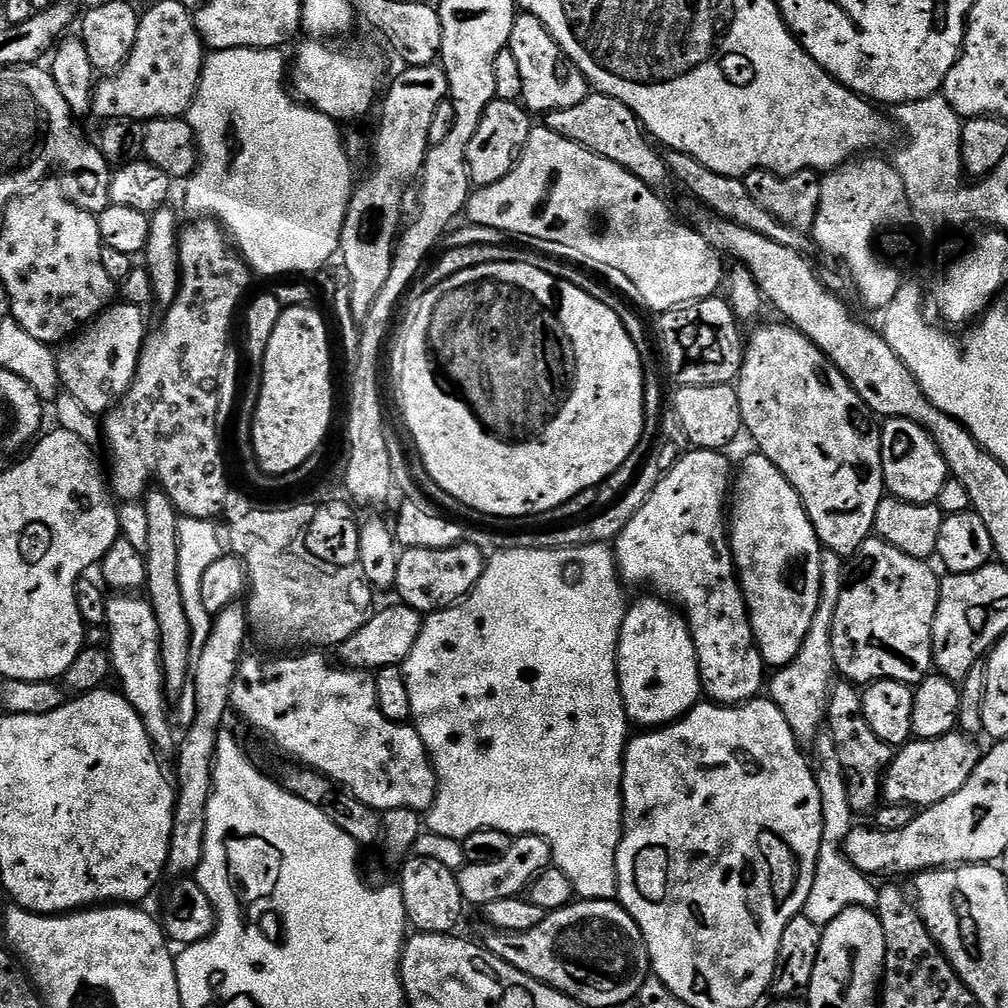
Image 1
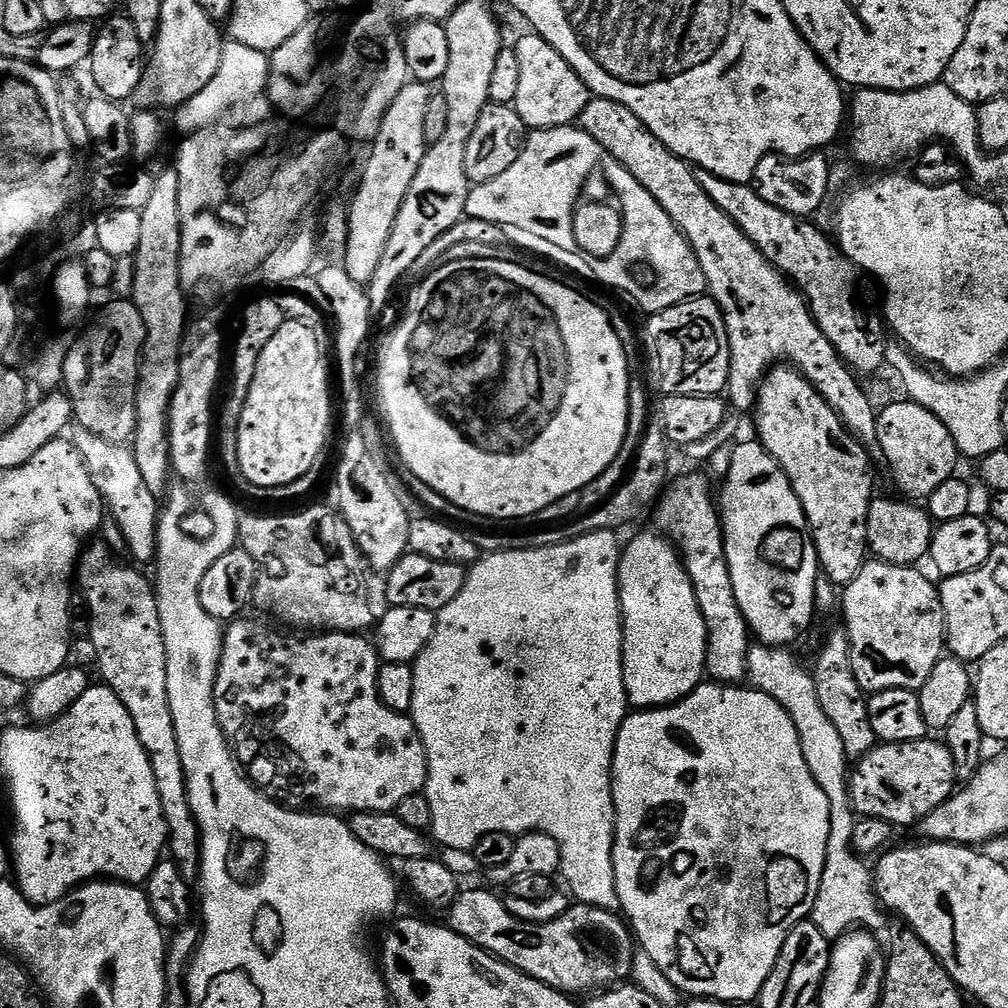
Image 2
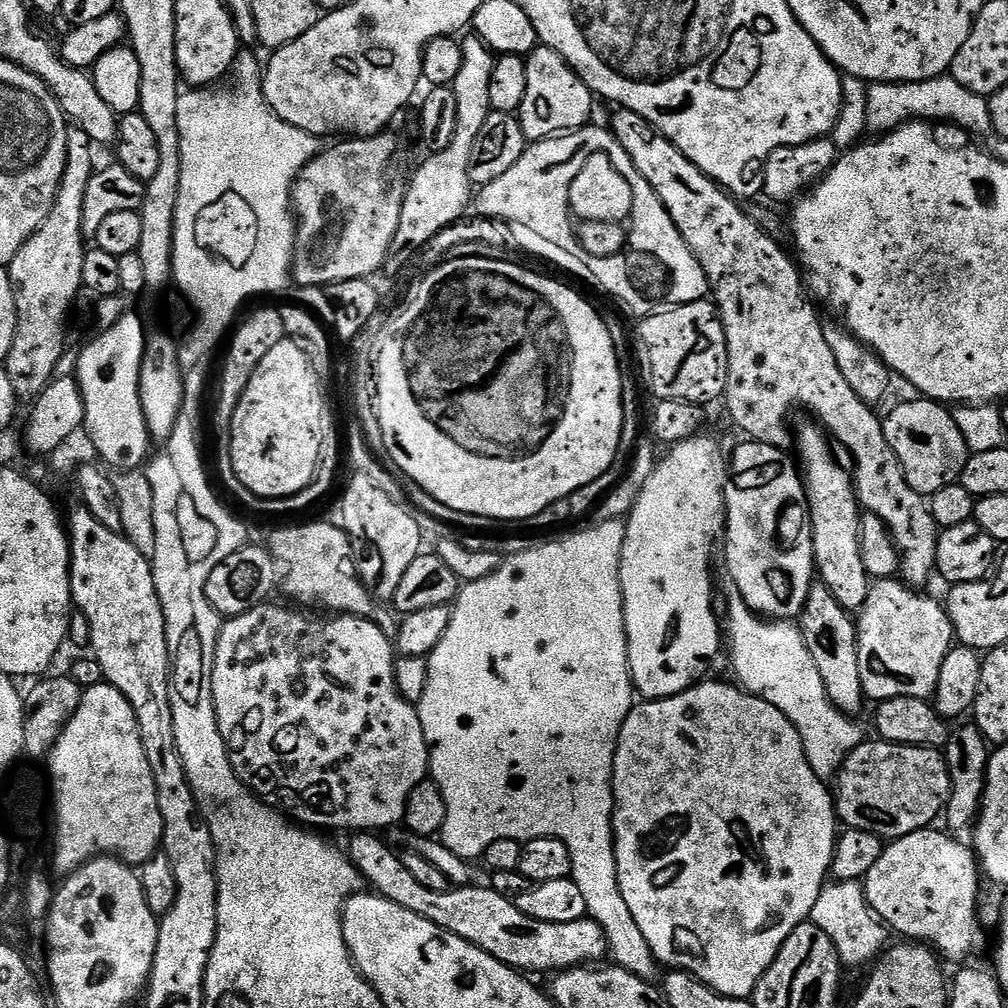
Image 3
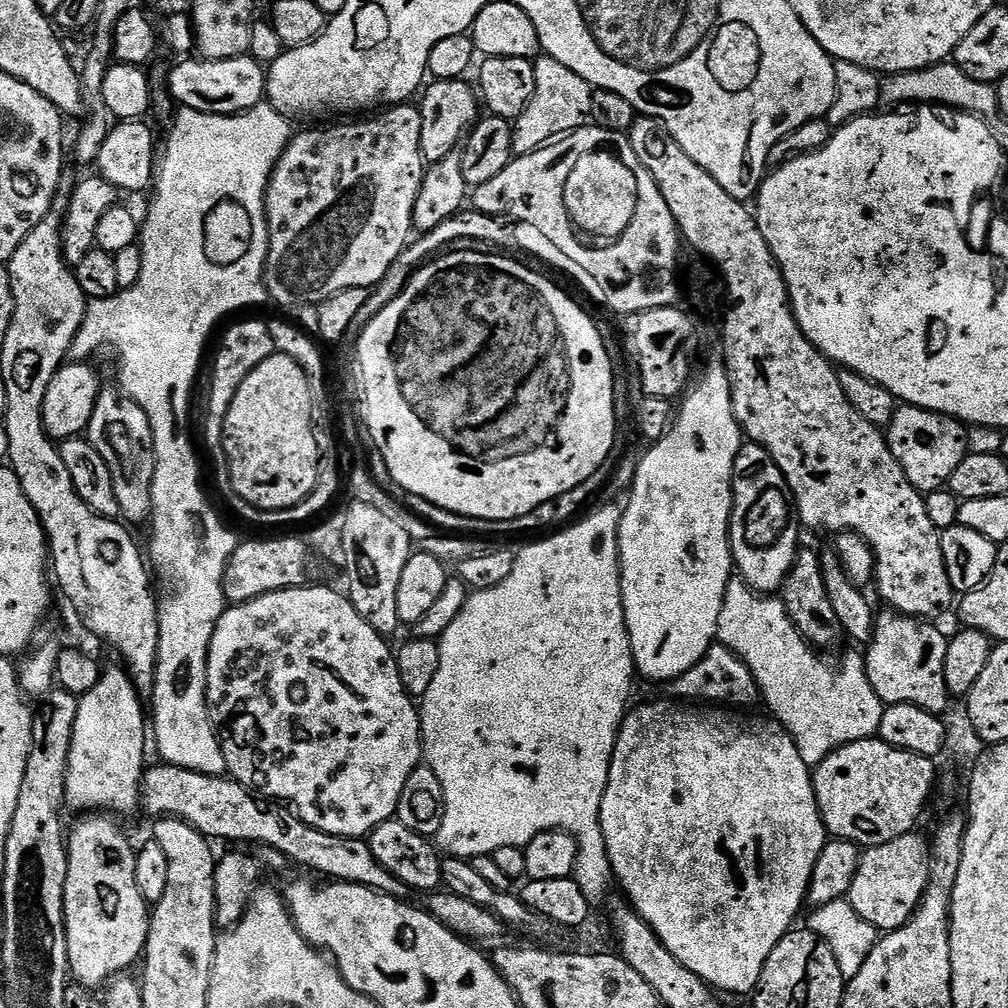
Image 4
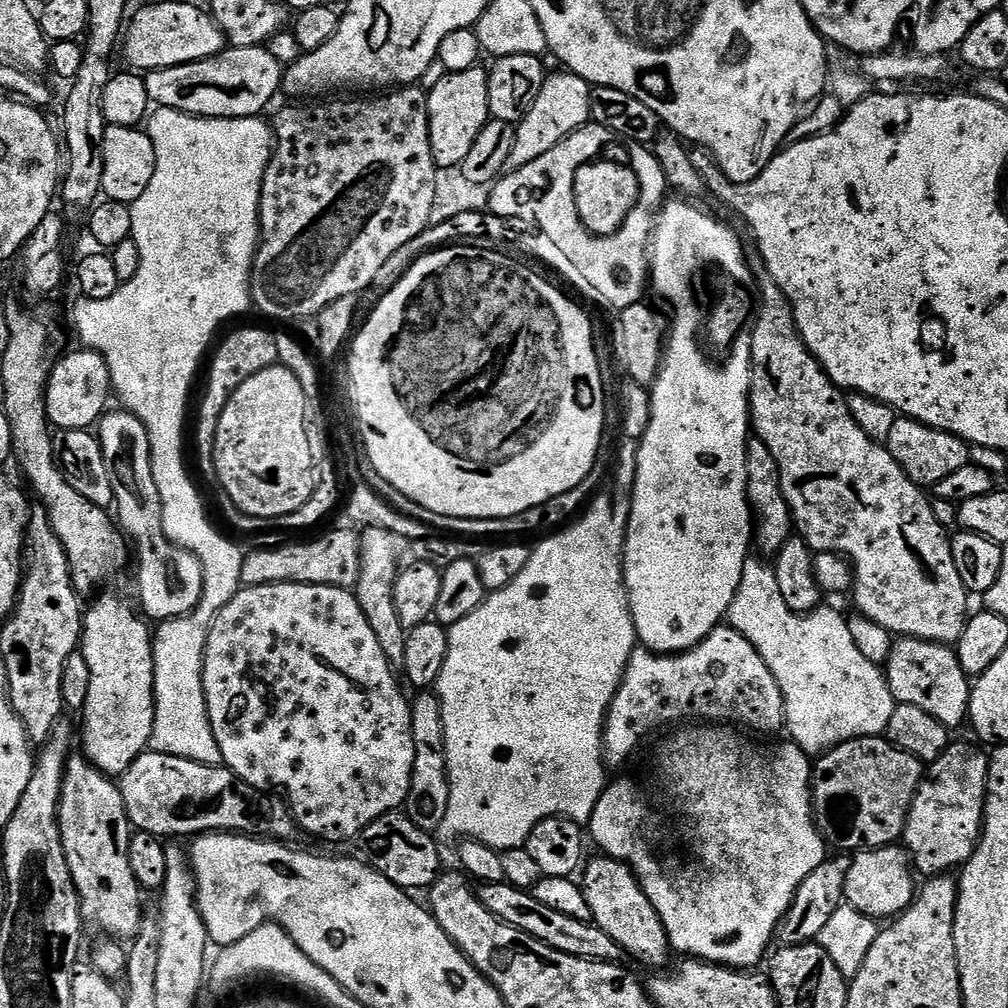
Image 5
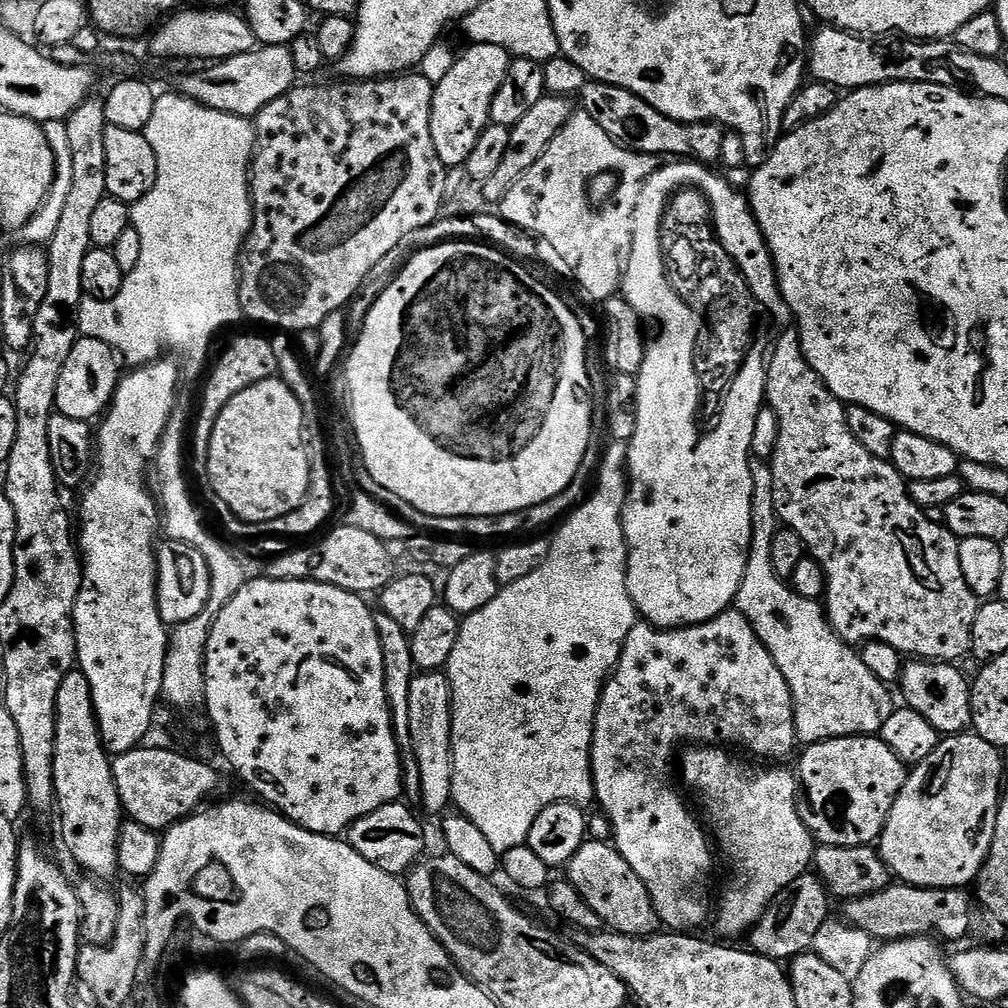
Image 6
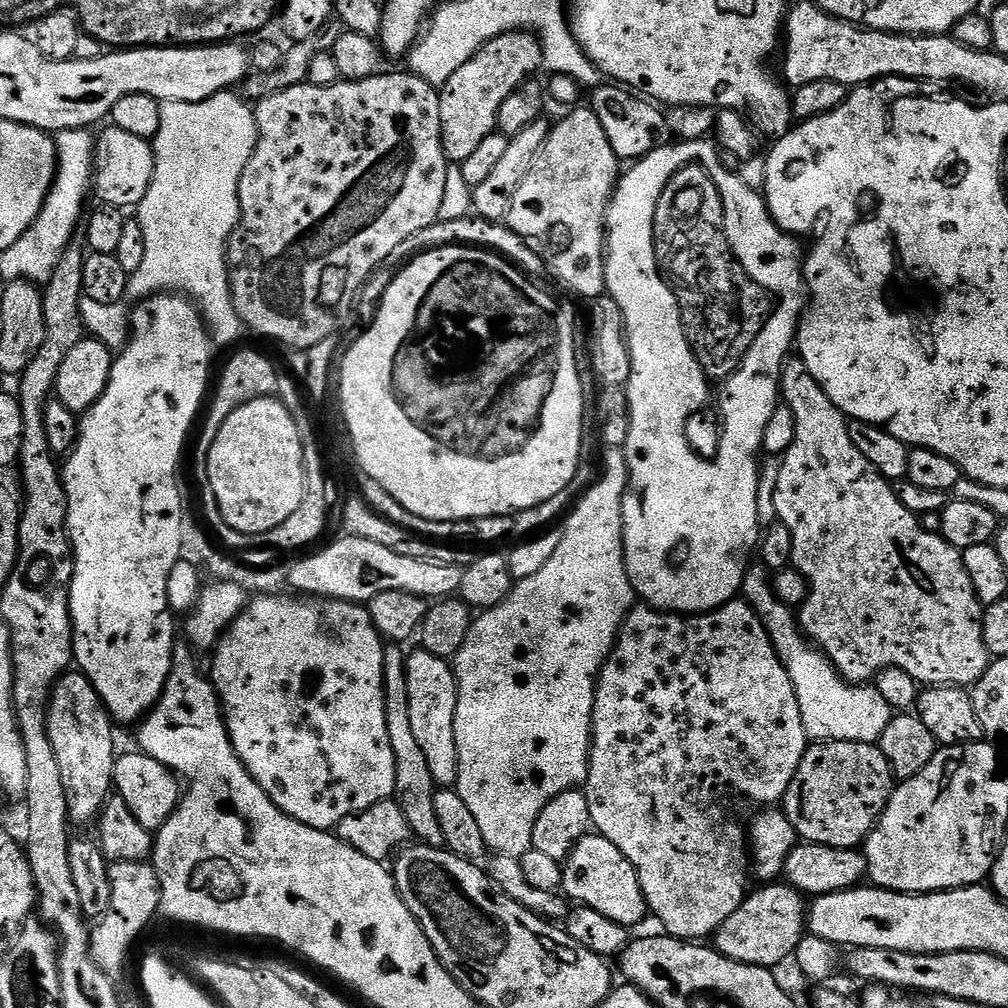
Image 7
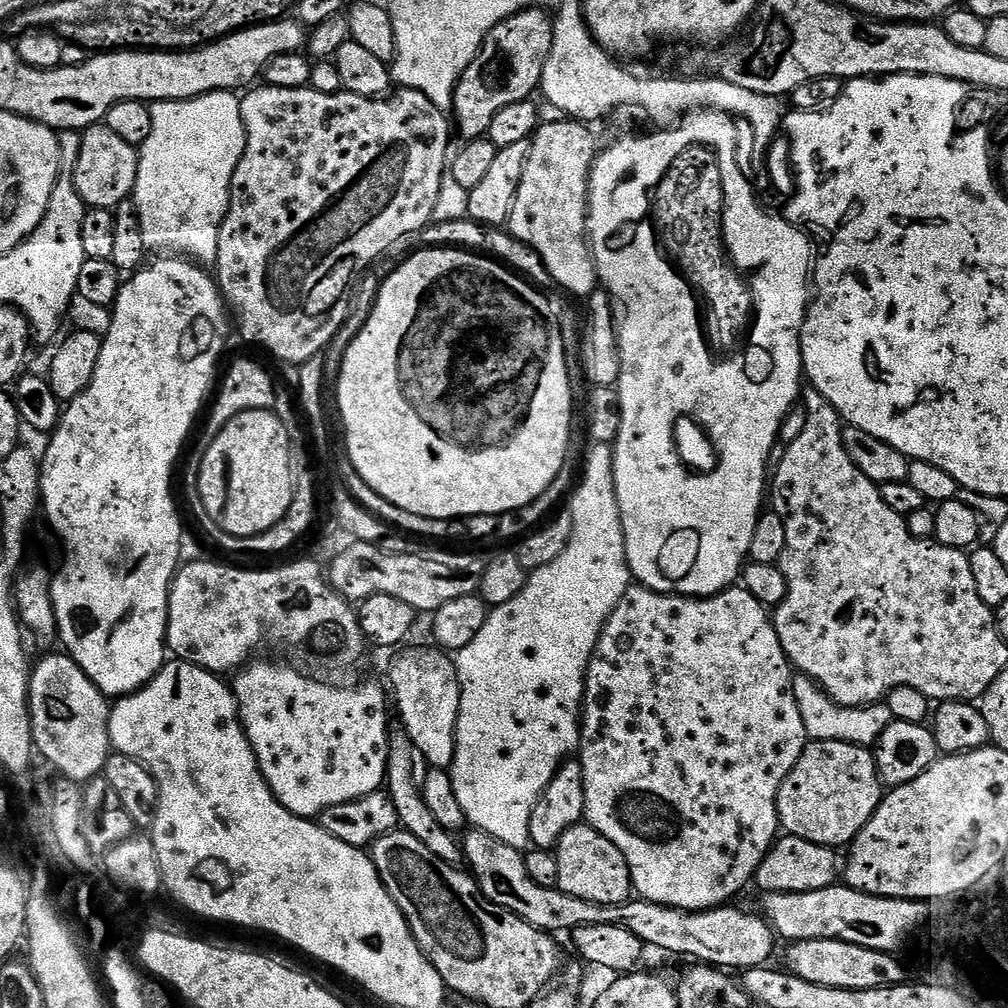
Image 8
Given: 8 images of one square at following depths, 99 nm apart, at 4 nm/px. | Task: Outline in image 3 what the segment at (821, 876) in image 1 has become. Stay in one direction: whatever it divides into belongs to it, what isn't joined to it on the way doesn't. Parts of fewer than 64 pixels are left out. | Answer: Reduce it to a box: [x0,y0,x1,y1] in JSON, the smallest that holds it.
[722,582,889,968]

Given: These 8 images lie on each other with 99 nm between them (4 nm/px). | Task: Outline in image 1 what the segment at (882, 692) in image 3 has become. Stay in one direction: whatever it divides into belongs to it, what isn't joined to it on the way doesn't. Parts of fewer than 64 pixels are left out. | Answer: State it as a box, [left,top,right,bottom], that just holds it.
[832,538,941,686]

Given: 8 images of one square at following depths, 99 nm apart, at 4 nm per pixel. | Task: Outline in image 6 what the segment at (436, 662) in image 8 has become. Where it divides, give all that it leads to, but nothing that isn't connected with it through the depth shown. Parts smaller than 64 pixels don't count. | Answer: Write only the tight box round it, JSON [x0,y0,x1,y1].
[410,671,454,817]

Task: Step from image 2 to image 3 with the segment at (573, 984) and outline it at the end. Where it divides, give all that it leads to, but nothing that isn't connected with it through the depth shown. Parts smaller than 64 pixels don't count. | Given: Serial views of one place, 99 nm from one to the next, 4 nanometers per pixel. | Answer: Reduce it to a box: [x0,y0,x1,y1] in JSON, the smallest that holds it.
[346,831,608,974]

